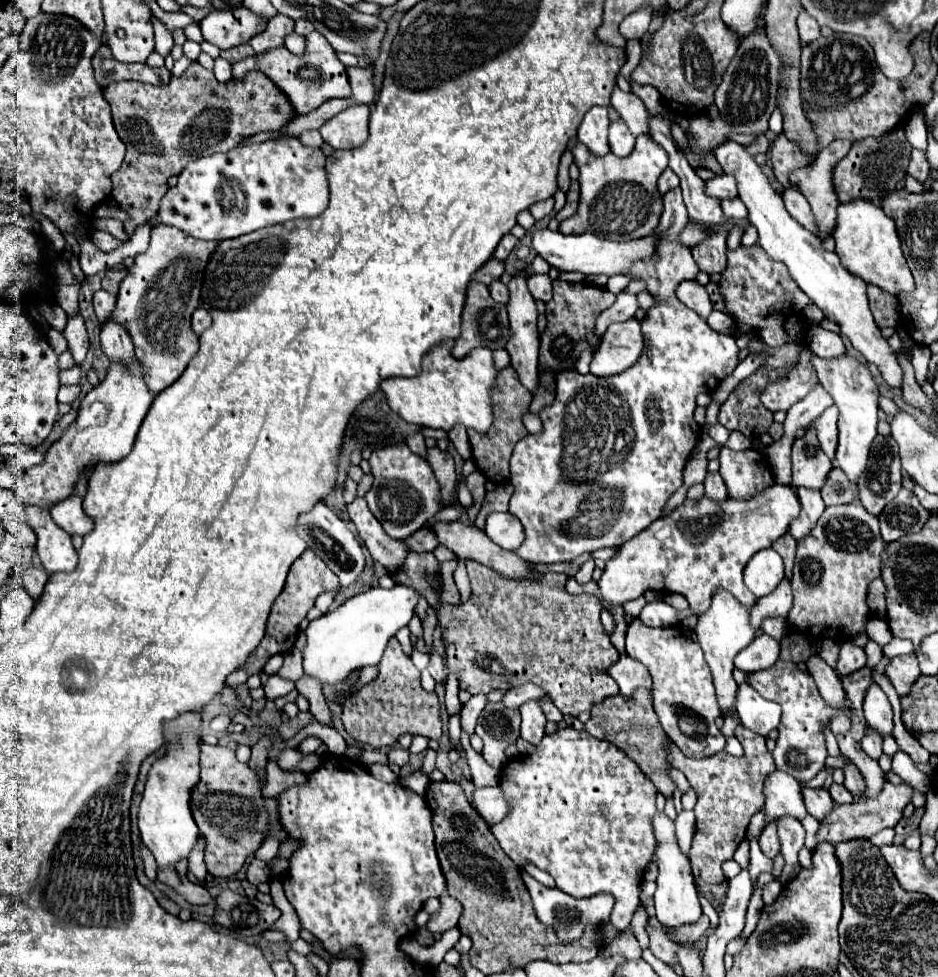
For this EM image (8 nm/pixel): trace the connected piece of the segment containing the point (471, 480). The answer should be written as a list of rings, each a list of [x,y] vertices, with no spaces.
[[[475,470],[473,474],[467,476],[467,488],[469,488],[471,494],[473,494],[473,506],[467,510],[469,522],[473,522],[475,516],[477,516],[477,512],[481,510],[481,504],[483,504],[483,496],[485,496],[485,476],[483,476],[479,470]]]

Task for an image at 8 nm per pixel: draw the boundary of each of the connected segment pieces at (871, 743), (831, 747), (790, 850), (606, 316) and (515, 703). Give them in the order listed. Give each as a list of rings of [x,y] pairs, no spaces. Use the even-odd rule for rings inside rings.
[[[865,734],[865,738],[861,740],[861,748],[873,760],[879,760],[879,756],[881,756],[881,736],[879,734]]]
[[[830,725],[825,726],[823,733],[826,738],[826,747],[829,756],[838,757],[841,755],[837,740],[831,732]]]
[[[777,818],[777,834],[781,842],[781,856],[787,866],[797,866],[797,854],[803,848],[803,826],[795,818]]]
[[[621,292],[619,296],[617,296],[617,302],[611,306],[611,308],[607,308],[607,310],[603,310],[603,314],[599,314],[599,318],[597,318],[597,322],[595,322],[595,334],[605,334],[605,330],[611,326],[611,324],[615,324],[615,322],[625,322],[625,320],[629,320],[629,318],[633,318],[633,314],[635,314],[635,310],[637,310],[637,300],[635,300],[637,296],[635,294],[625,294],[625,292]]]
[[[519,684],[519,686],[513,686],[501,700],[503,706],[507,708],[519,708],[523,706],[525,702],[529,700],[535,700],[535,698],[543,698],[545,696],[545,690],[541,690],[539,686],[533,686],[533,684]]]

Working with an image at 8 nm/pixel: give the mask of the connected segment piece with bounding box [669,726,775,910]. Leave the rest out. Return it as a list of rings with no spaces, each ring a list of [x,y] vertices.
[[[737,726],[735,736],[745,748],[743,758],[735,758],[727,752],[719,752],[711,758],[695,760],[695,758],[687,758],[675,744],[671,744],[671,752],[669,752],[669,762],[687,776],[689,784],[697,792],[697,804],[695,804],[697,830],[693,836],[689,858],[698,893],[700,896],[705,896],[715,906],[715,910],[719,910],[727,894],[727,878],[723,876],[721,864],[733,858],[737,844],[745,840],[745,832],[751,816],[759,808],[763,808],[765,802],[763,778],[771,774],[771,770],[775,770],[775,762],[771,758],[771,752],[765,748],[763,736],[747,730],[745,726]]]

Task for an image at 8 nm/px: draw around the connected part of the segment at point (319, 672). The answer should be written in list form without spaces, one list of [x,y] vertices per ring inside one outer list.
[[[395,584],[391,590],[375,586],[369,588],[337,610],[313,620],[307,628],[307,646],[303,650],[303,668],[305,674],[319,678],[323,684],[339,684],[353,670],[363,666],[379,664],[387,640],[397,634],[399,628],[407,626],[415,614],[415,606],[419,602],[419,594],[413,586]]]

